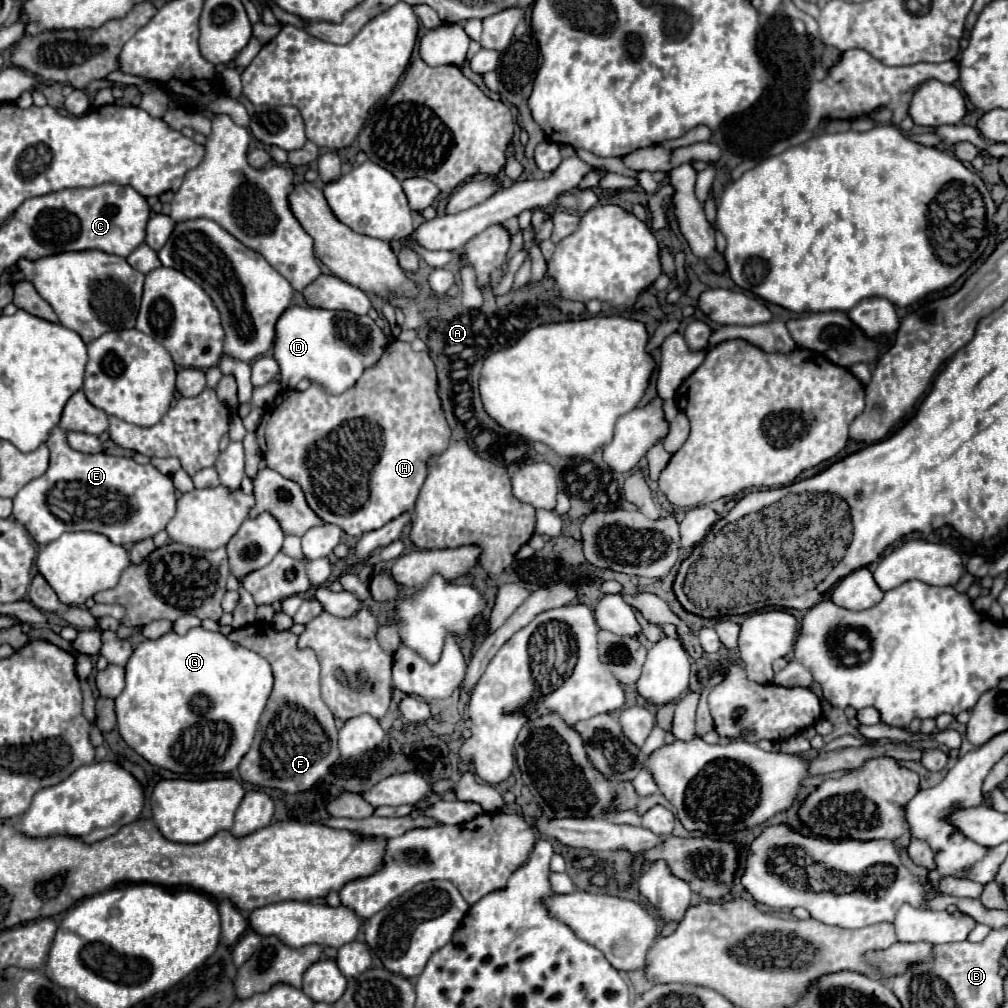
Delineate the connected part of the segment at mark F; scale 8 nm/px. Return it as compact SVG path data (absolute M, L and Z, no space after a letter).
M255 622L247 628L233 630L229 640L261 654L271 664L275 676L275 686L259 720L253 746L239 764L241 780L289 794L309 790L339 760L335 718L319 692L317 656L309 648L297 648L297 634L279 632L267 622Z

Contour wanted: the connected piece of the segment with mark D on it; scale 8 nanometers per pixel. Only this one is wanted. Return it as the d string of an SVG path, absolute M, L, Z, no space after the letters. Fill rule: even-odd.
M289 306L277 322L273 358L281 368L281 388L293 390L303 378L319 384L327 394L343 394L353 388L367 368L373 368L385 354L389 340L373 318L307 306Z

